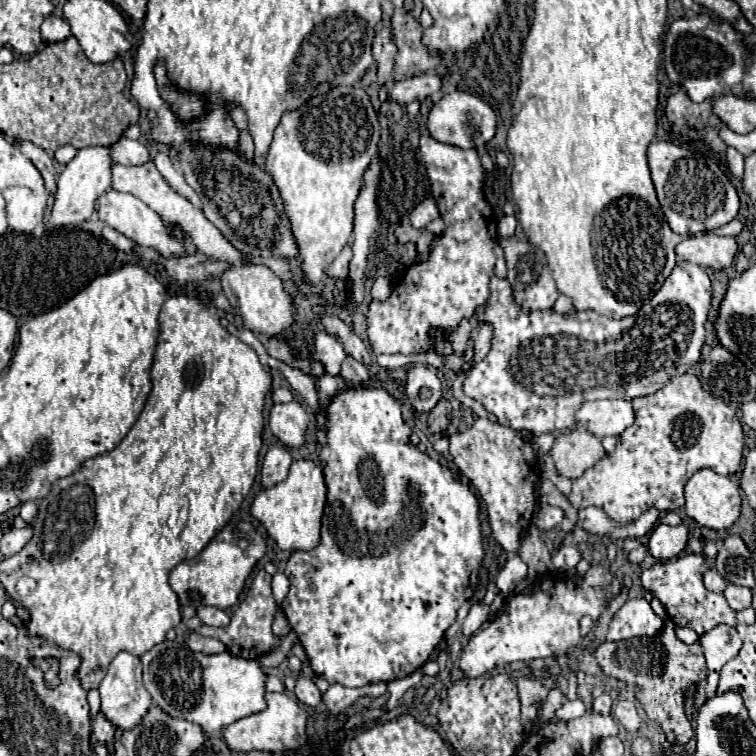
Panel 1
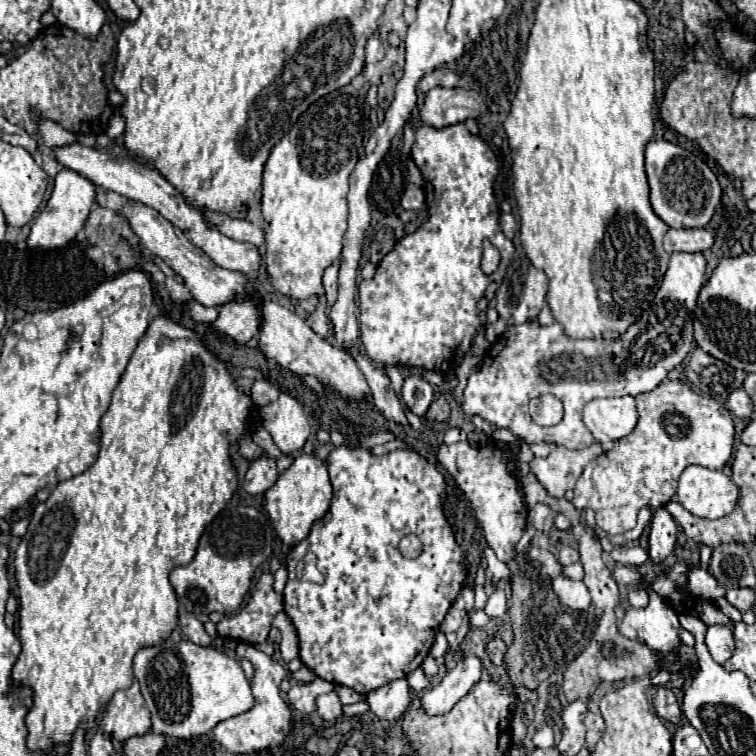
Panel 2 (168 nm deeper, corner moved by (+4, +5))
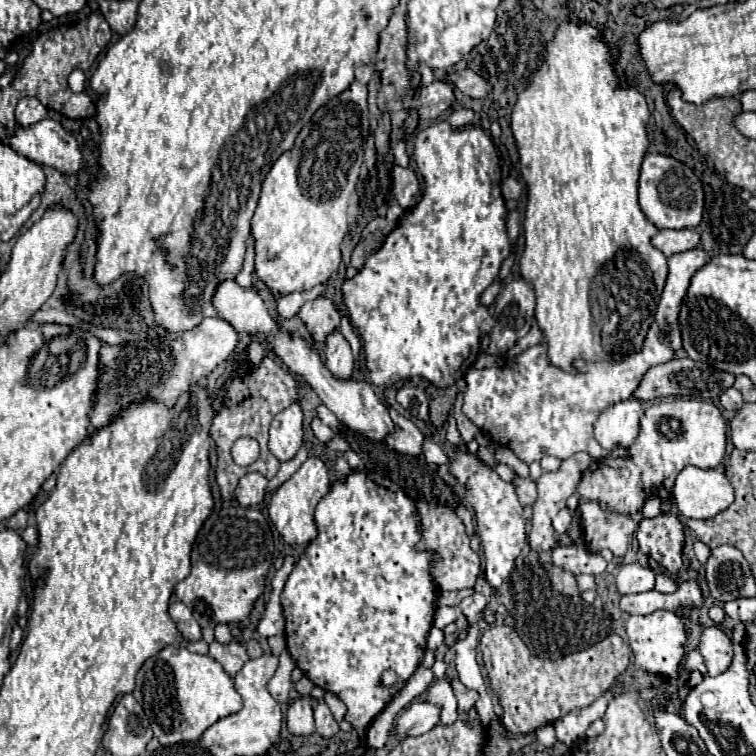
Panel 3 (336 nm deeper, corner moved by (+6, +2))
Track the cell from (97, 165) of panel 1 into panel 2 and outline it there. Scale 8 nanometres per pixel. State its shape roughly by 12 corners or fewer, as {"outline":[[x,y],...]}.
{"outline":[[68,168],[26,240],[66,248],[84,228],[96,186]]}

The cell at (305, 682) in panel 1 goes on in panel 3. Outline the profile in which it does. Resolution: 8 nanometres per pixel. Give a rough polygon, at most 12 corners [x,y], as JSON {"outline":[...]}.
{"outline":[[308,697],[290,703],[286,723],[294,735],[314,733]]}

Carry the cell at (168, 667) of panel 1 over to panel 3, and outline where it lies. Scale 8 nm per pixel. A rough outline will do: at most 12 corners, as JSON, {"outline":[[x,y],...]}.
{"outline":[[168,645],[132,695],[162,745],[242,709],[224,667]]}

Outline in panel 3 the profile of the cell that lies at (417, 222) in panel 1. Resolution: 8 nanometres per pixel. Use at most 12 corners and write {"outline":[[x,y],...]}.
{"outline":[[394,169],[394,197],[412,209],[418,195],[414,169]]}

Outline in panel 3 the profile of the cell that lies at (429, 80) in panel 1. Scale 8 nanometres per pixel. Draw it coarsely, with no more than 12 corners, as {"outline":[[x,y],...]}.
{"outline":[[470,69],[452,71],[446,81],[464,95],[482,99],[490,85]]}

